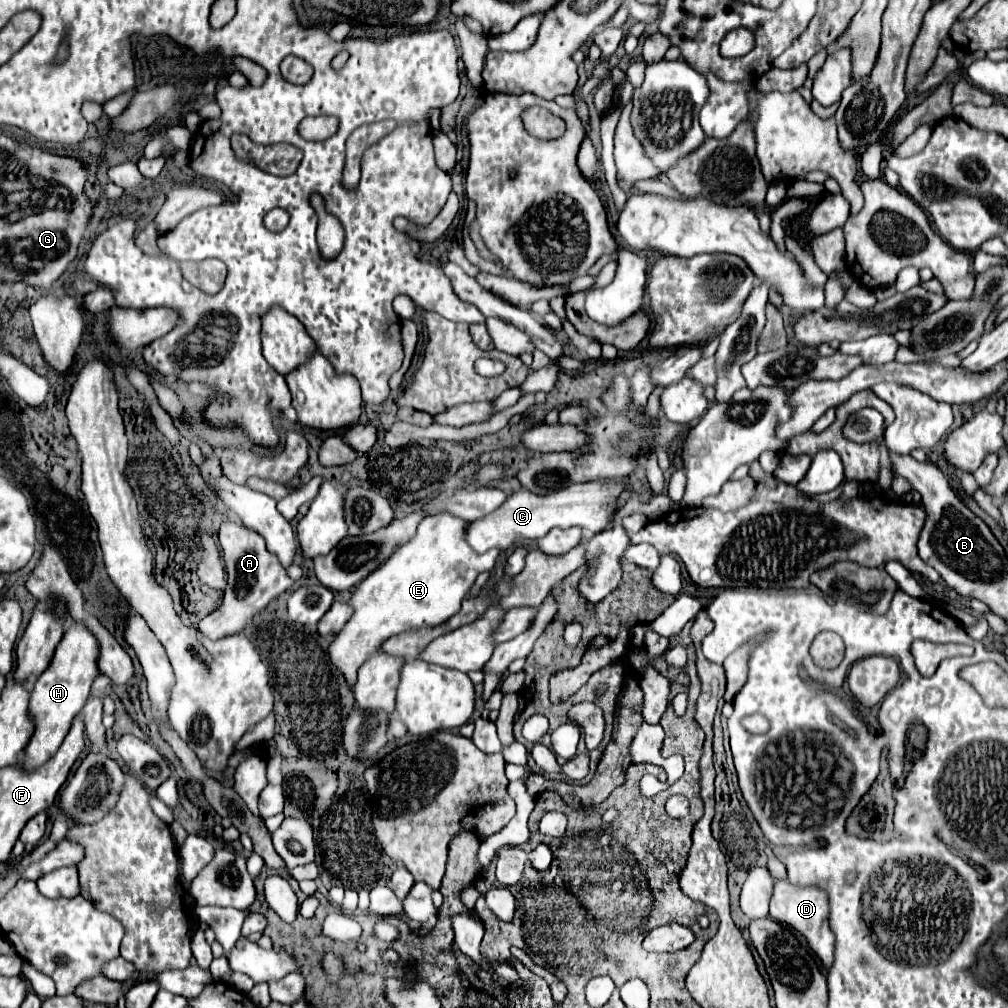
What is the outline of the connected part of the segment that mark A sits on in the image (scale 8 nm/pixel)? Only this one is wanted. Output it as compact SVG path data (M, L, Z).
M227 520L221 522L217 538L225 560L227 586L223 590L223 604L213 614L205 616L197 626L199 632L209 640L221 640L225 636L239 634L257 612L261 612L273 598L277 598L295 584L291 578L287 578L283 566L279 564L279 558L267 550L265 540L259 532Z

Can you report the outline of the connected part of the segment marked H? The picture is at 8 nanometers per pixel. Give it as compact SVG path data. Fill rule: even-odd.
M75 622L75 624L71 624L71 628L67 628L65 636L61 638L61 642L55 650L55 656L53 656L49 668L39 676L39 680L35 682L35 688L31 692L29 714L33 718L35 730L31 734L29 744L25 746L25 754L19 762L23 766L23 770L33 772L45 760L49 760L61 746L63 738L67 736L67 732L71 728L73 718L85 706L91 684L99 672L97 670L97 652L99 652L97 640L85 626Z

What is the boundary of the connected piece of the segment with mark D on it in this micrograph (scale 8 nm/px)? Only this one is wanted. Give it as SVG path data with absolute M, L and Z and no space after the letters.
M775 882L775 892L771 898L771 918L779 924L789 924L799 934L807 938L809 948L819 956L823 966L829 970L835 960L835 936L829 928L829 904L827 894L819 888L797 888L791 882Z

